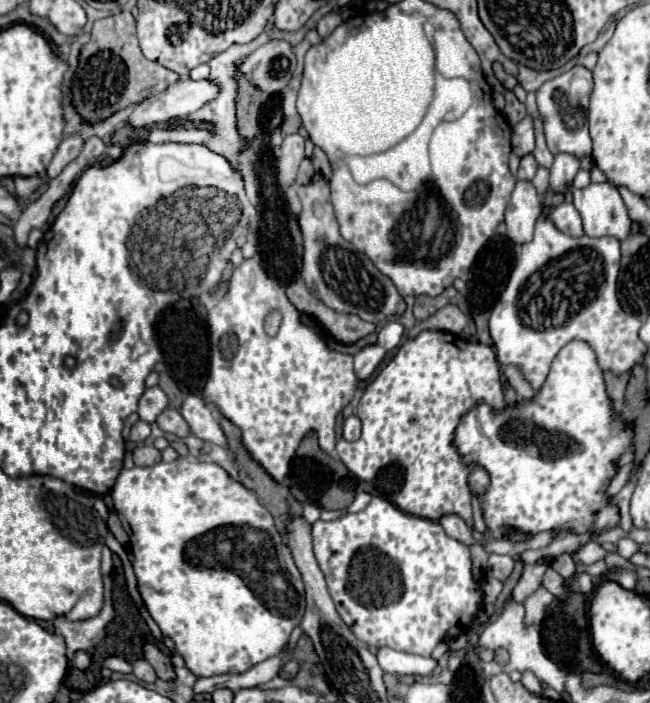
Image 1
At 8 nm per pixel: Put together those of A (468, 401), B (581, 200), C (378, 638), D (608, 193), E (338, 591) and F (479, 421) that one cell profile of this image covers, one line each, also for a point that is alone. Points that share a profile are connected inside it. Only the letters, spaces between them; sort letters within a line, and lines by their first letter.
A
B D
C E
F

